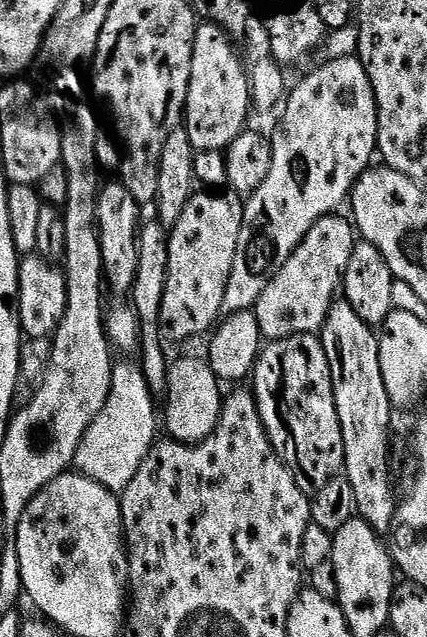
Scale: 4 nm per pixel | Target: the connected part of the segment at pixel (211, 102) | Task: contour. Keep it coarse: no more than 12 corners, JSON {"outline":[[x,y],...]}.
{"outline":[[195,29],[184,129],[226,151],[252,114],[231,35]]}

